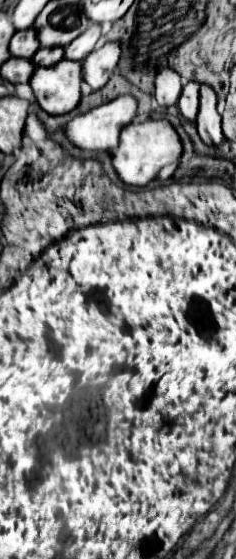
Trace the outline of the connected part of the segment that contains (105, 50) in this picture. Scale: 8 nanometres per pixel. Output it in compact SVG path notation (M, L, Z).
M106 42L106 44L98 46L94 52L90 52L82 60L82 80L92 90L100 90L108 82L112 70L116 68L118 58L120 58L118 42Z

